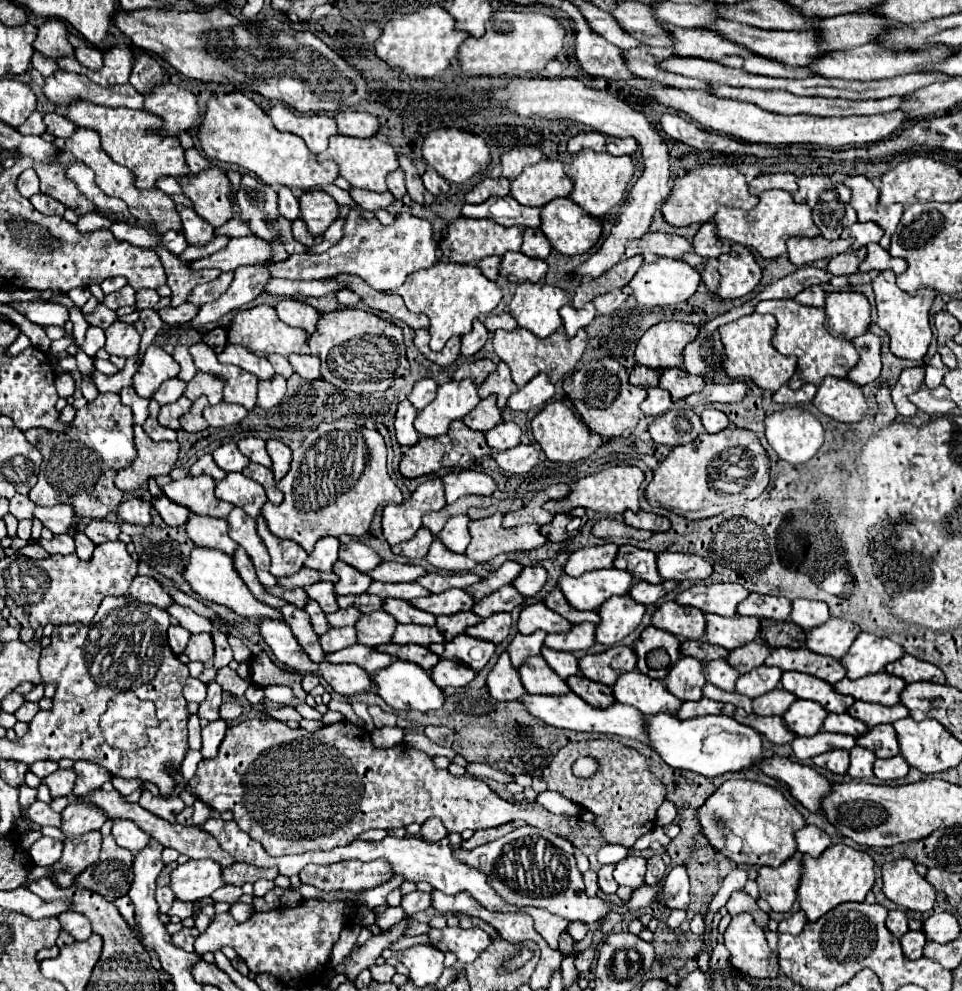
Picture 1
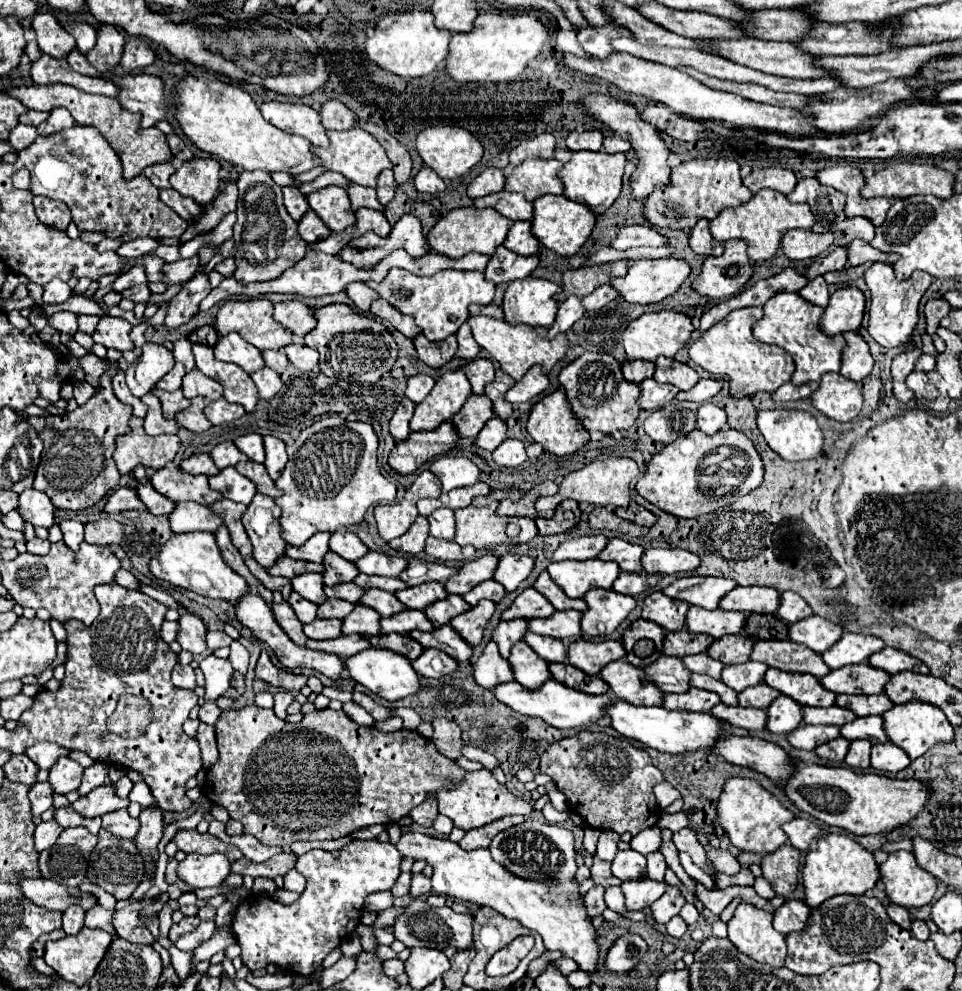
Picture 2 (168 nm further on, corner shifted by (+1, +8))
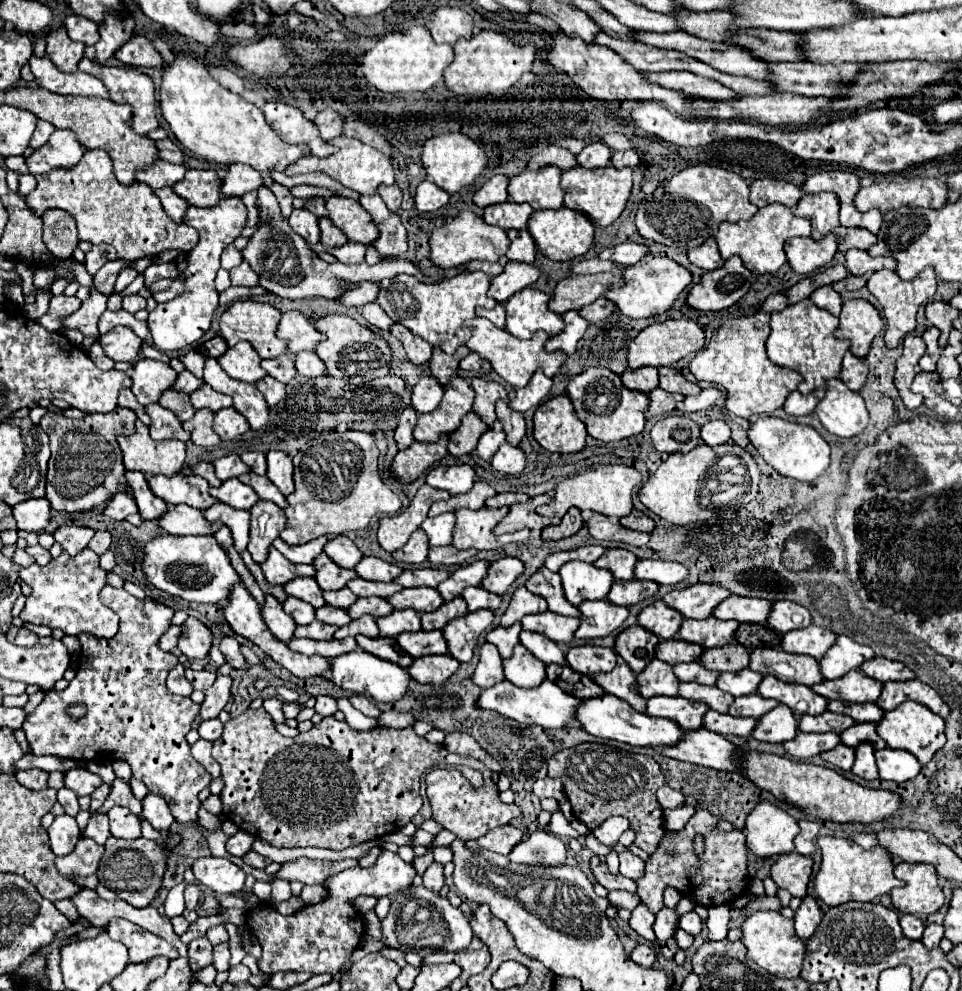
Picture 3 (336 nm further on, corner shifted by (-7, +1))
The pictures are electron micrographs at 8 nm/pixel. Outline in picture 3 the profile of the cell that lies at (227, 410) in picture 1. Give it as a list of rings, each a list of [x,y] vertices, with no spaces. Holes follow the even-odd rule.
[[[232,406],[224,408],[224,410],[218,410],[214,414],[214,432],[222,440],[232,440],[232,438],[236,438],[236,436],[240,436],[248,430],[250,430],[248,420],[238,410],[234,410]]]

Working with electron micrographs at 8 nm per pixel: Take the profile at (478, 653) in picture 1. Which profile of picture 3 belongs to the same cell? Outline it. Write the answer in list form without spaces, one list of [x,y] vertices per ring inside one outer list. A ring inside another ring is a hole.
[[[424,630],[404,632],[404,634],[396,636],[396,642],[400,644],[400,648],[404,652],[408,652],[408,656],[414,656],[414,658],[428,656],[428,654],[448,654],[446,640],[440,630],[436,630],[436,632],[424,632]]]

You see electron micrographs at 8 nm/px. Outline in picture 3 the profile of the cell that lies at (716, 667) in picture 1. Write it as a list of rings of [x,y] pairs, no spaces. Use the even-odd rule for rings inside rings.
[[[690,662],[690,664],[676,664],[672,666],[674,674],[680,682],[698,682],[698,684],[706,684],[712,686],[718,678],[716,672],[706,670],[700,662]]]

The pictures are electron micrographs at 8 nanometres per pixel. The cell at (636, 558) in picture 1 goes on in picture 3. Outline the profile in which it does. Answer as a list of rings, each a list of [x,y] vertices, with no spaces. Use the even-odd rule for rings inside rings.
[[[614,548],[614,550],[606,550],[604,556],[600,556],[594,566],[596,568],[606,568],[612,572],[614,580],[632,580],[634,578],[634,564],[636,564],[636,556],[628,550],[620,550],[620,548]]]

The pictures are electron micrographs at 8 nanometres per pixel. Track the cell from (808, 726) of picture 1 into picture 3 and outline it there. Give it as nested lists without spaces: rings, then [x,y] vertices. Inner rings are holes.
[[[778,704],[766,716],[762,716],[752,730],[752,738],[762,742],[786,742],[798,734],[798,720],[792,710],[784,704]]]

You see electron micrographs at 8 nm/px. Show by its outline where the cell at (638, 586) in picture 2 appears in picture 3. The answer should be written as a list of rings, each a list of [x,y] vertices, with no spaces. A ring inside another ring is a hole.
[[[628,580],[628,582],[614,582],[610,592],[608,592],[608,600],[618,604],[618,606],[626,606],[630,608],[632,604],[638,604],[642,600],[646,600],[646,590],[642,588],[640,580]]]

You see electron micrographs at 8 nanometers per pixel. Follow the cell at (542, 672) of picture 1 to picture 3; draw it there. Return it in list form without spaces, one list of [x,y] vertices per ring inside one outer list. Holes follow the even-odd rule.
[[[522,644],[514,648],[512,658],[504,660],[504,678],[520,688],[534,688],[546,678],[546,666]]]

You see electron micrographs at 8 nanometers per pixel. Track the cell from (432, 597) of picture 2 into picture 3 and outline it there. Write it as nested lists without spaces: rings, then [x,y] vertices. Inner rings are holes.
[[[412,588],[412,590],[400,590],[396,596],[390,596],[388,602],[394,608],[412,608],[416,612],[434,612],[442,606],[442,596],[436,592],[436,588]]]

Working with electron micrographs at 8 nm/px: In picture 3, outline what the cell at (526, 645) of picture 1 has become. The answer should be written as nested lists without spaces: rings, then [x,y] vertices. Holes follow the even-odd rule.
[[[516,622],[516,624],[510,626],[510,628],[498,626],[498,628],[494,628],[494,630],[490,630],[490,632],[486,634],[486,640],[498,648],[498,652],[500,652],[502,658],[508,658],[508,656],[512,656],[512,648],[518,644],[518,634],[520,634],[520,630],[522,630],[520,622]]]

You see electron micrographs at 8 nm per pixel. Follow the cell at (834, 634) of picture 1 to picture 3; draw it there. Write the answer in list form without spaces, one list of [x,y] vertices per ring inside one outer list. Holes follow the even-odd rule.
[[[810,624],[806,628],[786,632],[780,642],[780,648],[790,654],[808,654],[820,660],[834,642],[836,642],[836,634],[832,630]]]

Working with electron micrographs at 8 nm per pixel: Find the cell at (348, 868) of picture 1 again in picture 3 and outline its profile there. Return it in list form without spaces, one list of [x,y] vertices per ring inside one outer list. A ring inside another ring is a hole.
[[[382,850],[378,862],[372,866],[372,868],[350,868],[350,870],[344,870],[336,876],[330,876],[328,882],[324,884],[324,888],[328,890],[328,898],[320,904],[314,904],[314,906],[304,906],[302,910],[298,910],[296,914],[290,914],[290,916],[282,916],[278,914],[274,908],[270,908],[268,904],[260,904],[251,909],[246,914],[246,924],[248,928],[254,932],[254,936],[258,938],[260,946],[262,946],[262,956],[258,960],[258,968],[264,972],[264,974],[276,974],[276,972],[310,972],[310,974],[336,974],[340,970],[340,966],[352,956],[352,952],[356,950],[356,946],[360,944],[362,936],[364,936],[364,918],[360,912],[356,912],[352,908],[352,902],[362,896],[362,894],[368,894],[368,896],[390,896],[394,892],[402,892],[406,888],[410,888],[412,880],[416,876],[416,870],[412,864],[404,862],[398,854],[394,852],[386,852]]]

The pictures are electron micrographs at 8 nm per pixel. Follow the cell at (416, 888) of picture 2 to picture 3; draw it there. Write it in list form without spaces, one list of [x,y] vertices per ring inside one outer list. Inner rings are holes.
[[[432,862],[428,868],[426,868],[426,872],[424,872],[424,886],[428,888],[428,890],[434,890],[434,892],[440,892],[442,890],[442,886],[444,886],[444,872],[442,872],[442,864],[438,864],[438,862]]]

